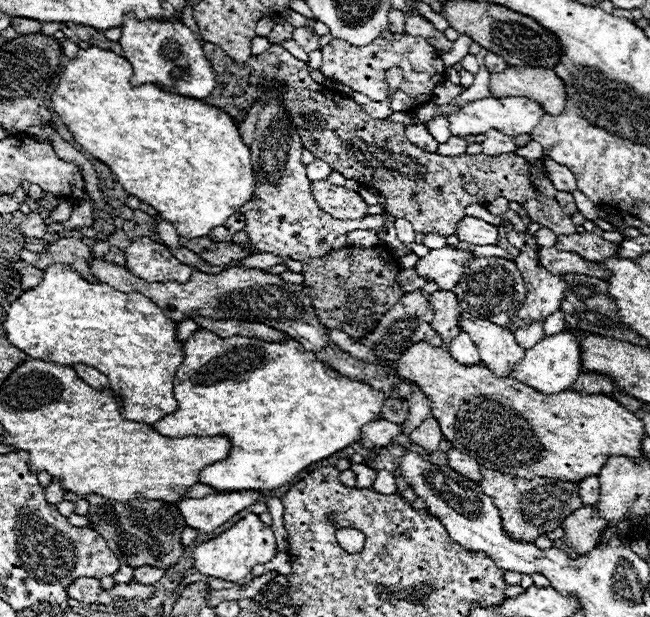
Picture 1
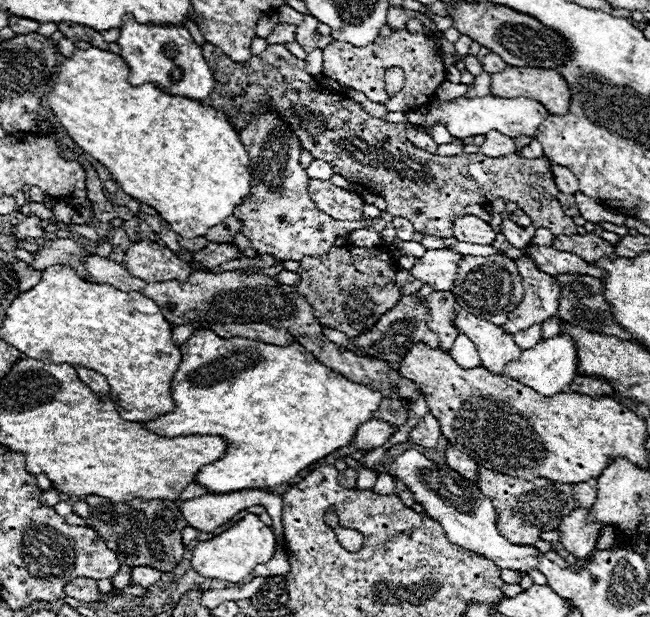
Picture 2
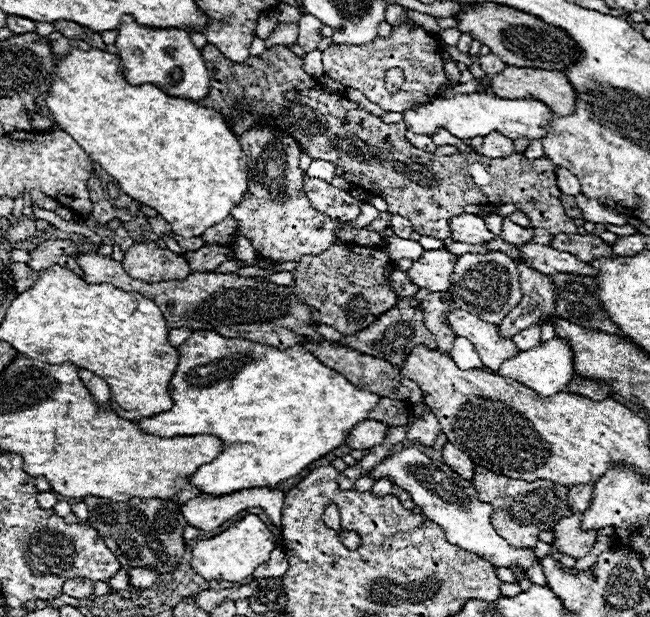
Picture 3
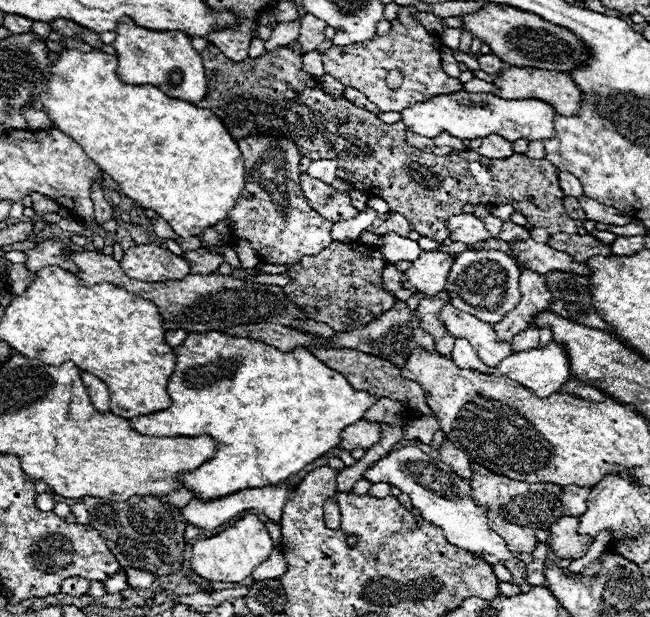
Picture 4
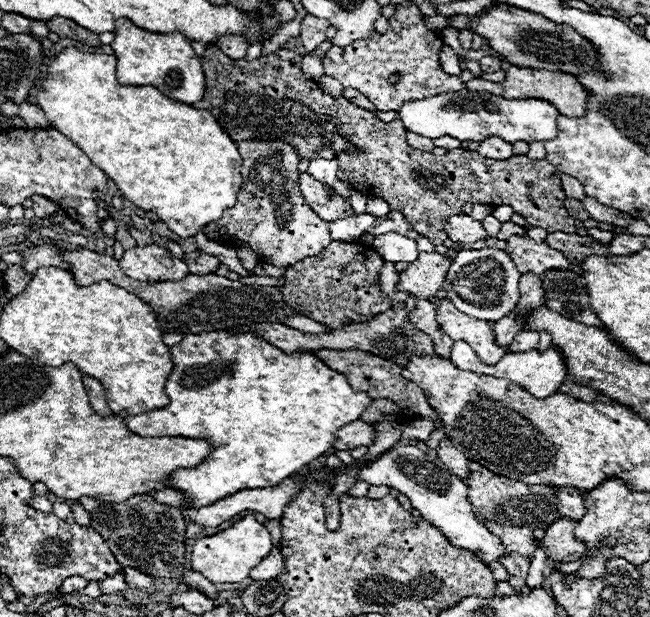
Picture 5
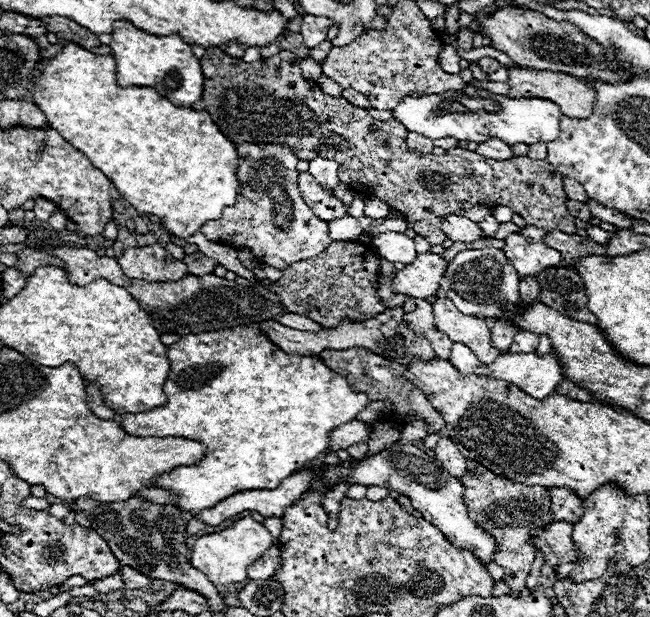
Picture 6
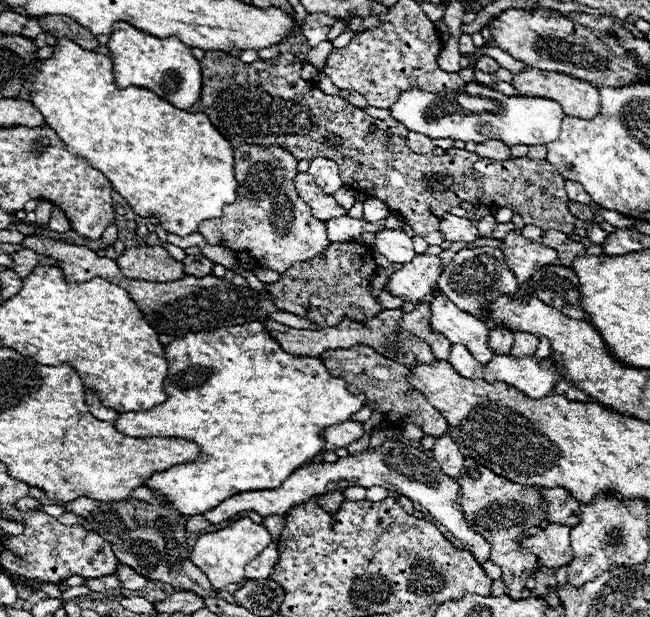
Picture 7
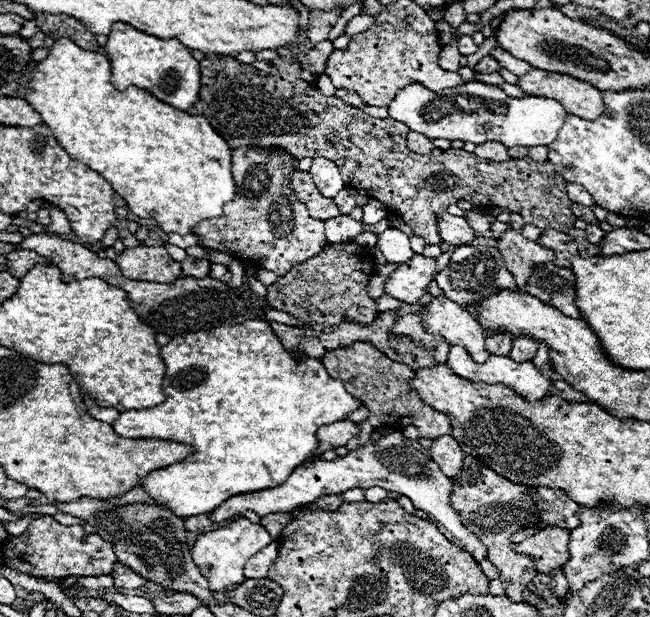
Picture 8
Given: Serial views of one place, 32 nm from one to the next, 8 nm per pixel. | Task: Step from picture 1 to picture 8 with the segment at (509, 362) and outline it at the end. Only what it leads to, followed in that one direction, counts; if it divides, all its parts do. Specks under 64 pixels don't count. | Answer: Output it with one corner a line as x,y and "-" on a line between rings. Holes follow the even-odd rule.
446,296
430,300
422,312
422,324
428,332
446,338
450,346
462,346
476,362
488,360
490,354
484,350
486,332
462,306

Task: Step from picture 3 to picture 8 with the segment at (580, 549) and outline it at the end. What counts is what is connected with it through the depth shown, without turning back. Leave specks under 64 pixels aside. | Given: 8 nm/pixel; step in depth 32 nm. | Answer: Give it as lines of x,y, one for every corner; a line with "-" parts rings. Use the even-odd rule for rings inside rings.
544,528
532,538
514,544
516,554
528,554
534,558
534,570
550,574
554,568
560,568
568,560
568,530
562,528

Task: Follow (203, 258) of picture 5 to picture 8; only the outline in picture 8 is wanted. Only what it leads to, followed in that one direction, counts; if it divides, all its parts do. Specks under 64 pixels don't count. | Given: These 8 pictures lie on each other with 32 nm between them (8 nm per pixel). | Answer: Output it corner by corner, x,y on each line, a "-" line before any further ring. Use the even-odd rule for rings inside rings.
188,256
182,264
182,276
192,276
192,278
206,278
210,272
210,262
208,260
198,260

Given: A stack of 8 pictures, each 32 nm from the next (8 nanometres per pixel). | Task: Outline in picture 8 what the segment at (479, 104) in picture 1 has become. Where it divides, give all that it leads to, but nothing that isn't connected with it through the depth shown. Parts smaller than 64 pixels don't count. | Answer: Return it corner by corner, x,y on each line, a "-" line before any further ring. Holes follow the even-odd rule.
478,80
464,82
452,90
432,92
422,84
408,84
398,90
392,104
388,106
388,116
404,122
412,132
424,134
432,140
462,140
472,144
484,144
488,140
500,142
506,148
512,146
548,146
558,138
560,128
564,126
568,112
558,100
542,96
512,98
504,94
498,86
484,84

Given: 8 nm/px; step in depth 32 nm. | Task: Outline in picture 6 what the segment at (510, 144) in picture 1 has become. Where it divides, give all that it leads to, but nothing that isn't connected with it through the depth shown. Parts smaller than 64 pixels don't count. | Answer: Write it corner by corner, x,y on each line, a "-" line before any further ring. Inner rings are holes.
490,138
488,142
478,144
476,154
484,158
492,158
492,160
508,160
512,158
512,148
506,142
500,142
498,138

